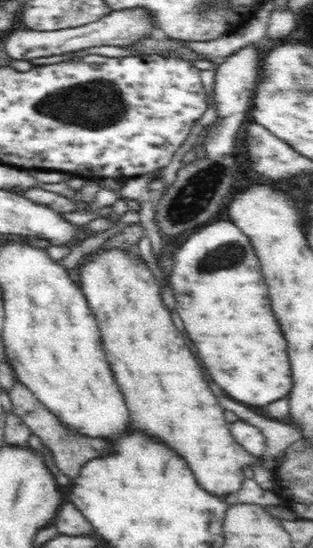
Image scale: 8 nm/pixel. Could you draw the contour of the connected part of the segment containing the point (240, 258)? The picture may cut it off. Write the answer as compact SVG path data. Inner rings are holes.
M215 221L193 233L173 253L168 280L177 313L183 321L183 331L189 336L190 343L195 345L197 357L207 367L211 380L223 391L251 407L267 406L267 403L291 391L292 373L287 359L287 340L271 307L268 285L261 274L255 250L236 225L230 221Z

